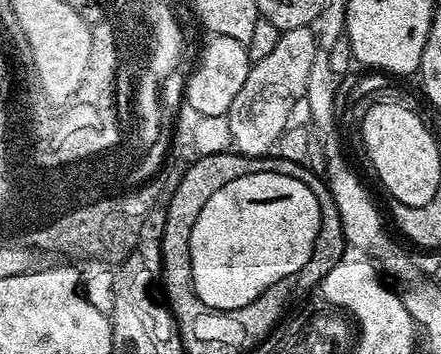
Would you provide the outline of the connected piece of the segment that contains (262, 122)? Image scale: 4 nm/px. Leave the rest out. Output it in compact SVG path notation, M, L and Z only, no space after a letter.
M300 27L283 31L275 50L263 61L253 63L247 73L247 81L243 81L243 89L235 93L235 101L231 101L228 113L229 138L232 146L243 155L269 155L274 150L279 138L286 134L285 126L289 123L289 114L293 106L306 98L305 90L308 89L308 78L311 74L311 65L314 64L317 37L312 34L309 27Z

